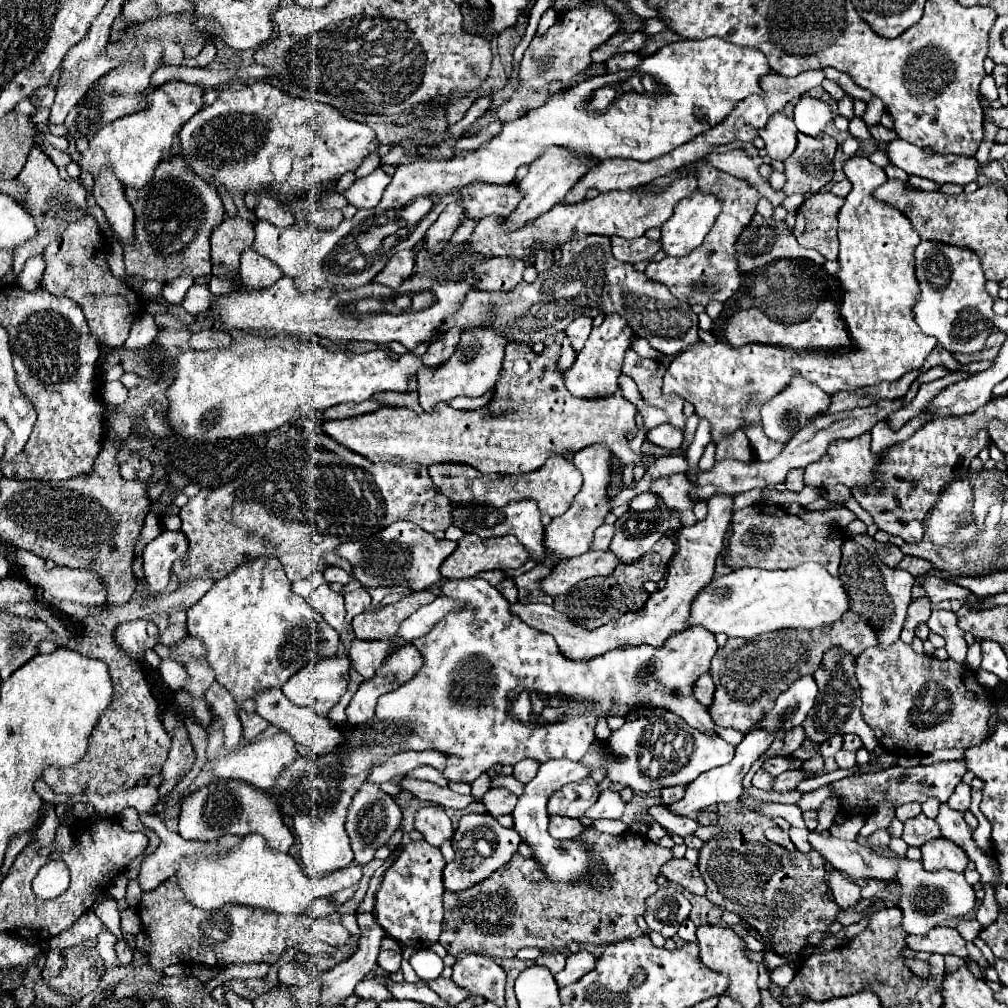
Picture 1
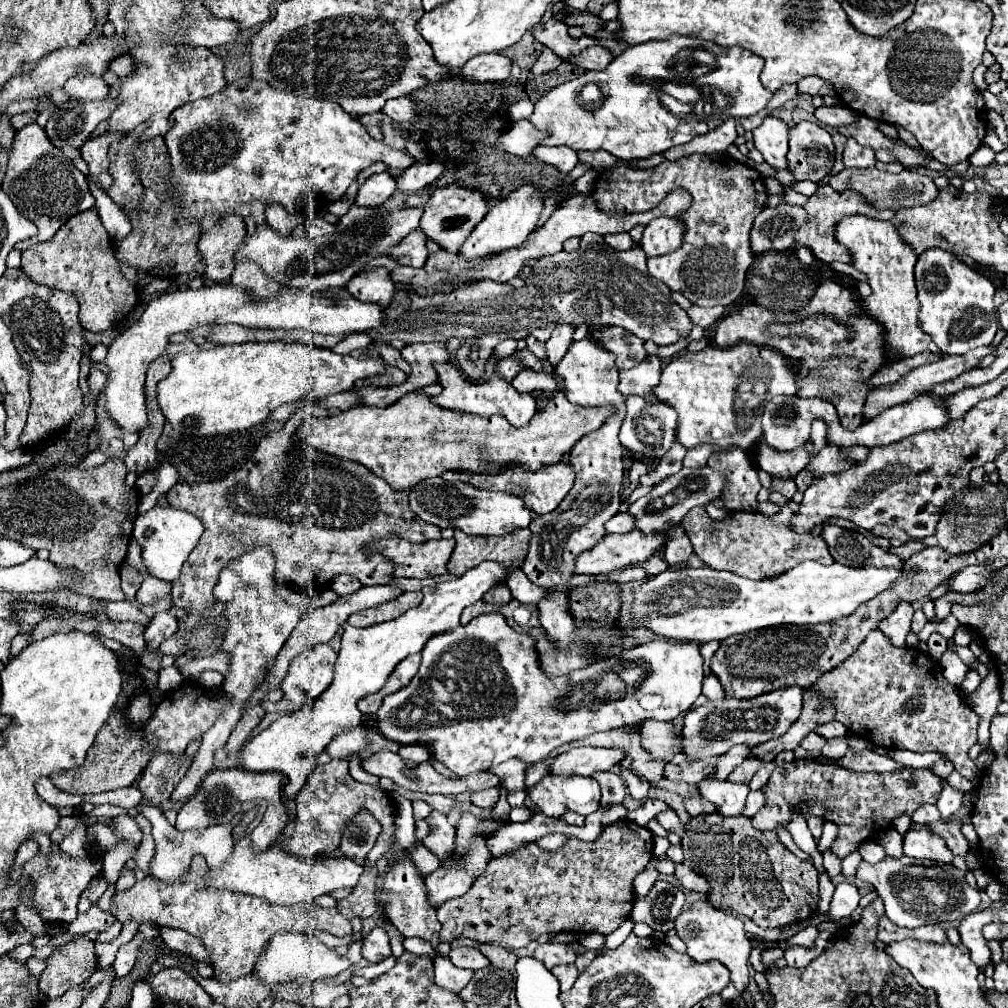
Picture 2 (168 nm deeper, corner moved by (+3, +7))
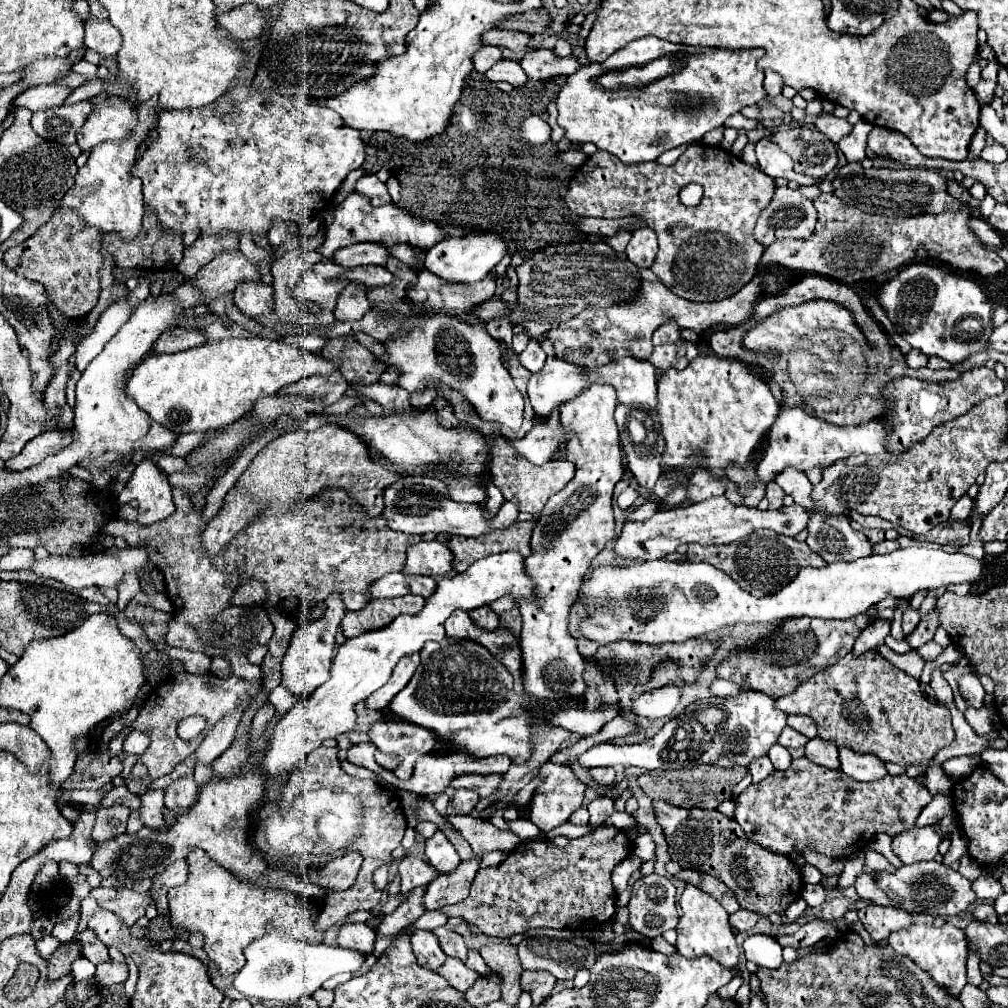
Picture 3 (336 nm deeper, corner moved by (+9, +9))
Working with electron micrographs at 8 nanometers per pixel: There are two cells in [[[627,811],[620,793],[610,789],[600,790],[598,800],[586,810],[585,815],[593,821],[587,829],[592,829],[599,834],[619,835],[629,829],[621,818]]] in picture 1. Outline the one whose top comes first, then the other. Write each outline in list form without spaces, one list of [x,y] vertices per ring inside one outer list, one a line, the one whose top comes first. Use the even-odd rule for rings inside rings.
[[[610,789],[600,790],[598,800],[595,804],[586,810],[585,815],[592,820],[597,819],[621,819],[623,813],[627,811],[620,793]]]
[[[597,819],[593,820],[587,829],[592,829],[595,832],[599,832],[599,834],[619,835],[627,831],[629,826],[621,819]]]

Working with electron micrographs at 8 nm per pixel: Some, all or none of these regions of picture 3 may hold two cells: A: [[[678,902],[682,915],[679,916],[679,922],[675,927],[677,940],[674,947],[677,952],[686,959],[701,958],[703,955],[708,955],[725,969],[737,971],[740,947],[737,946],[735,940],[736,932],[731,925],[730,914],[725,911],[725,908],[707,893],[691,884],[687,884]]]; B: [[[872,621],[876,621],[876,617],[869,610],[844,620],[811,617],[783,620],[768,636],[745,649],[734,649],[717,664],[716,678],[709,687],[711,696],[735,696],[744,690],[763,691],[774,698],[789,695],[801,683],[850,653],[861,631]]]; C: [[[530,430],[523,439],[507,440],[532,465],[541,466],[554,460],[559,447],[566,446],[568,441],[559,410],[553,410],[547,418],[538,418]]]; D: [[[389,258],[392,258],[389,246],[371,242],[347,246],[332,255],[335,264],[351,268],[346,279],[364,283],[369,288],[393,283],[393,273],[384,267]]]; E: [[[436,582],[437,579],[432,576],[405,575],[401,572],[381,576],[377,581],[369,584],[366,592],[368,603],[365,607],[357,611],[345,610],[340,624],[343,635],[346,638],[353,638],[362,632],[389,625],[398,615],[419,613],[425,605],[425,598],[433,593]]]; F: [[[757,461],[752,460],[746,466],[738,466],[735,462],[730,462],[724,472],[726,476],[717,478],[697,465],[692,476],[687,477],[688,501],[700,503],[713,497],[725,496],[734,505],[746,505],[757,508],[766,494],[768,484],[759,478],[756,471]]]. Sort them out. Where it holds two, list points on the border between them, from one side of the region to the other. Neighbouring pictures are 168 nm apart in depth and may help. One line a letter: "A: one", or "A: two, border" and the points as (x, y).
A: one
B: two, border (716, 678), (720, 677), (730, 680), (743, 690)
C: one
D: two, border (383, 266), (379, 264), (361, 264), (351, 268)
E: two, border (424, 598), (419, 594), (407, 593), (394, 597), (372, 598), (368, 601)
F: two, border (726, 476), (736, 484), (744, 503)

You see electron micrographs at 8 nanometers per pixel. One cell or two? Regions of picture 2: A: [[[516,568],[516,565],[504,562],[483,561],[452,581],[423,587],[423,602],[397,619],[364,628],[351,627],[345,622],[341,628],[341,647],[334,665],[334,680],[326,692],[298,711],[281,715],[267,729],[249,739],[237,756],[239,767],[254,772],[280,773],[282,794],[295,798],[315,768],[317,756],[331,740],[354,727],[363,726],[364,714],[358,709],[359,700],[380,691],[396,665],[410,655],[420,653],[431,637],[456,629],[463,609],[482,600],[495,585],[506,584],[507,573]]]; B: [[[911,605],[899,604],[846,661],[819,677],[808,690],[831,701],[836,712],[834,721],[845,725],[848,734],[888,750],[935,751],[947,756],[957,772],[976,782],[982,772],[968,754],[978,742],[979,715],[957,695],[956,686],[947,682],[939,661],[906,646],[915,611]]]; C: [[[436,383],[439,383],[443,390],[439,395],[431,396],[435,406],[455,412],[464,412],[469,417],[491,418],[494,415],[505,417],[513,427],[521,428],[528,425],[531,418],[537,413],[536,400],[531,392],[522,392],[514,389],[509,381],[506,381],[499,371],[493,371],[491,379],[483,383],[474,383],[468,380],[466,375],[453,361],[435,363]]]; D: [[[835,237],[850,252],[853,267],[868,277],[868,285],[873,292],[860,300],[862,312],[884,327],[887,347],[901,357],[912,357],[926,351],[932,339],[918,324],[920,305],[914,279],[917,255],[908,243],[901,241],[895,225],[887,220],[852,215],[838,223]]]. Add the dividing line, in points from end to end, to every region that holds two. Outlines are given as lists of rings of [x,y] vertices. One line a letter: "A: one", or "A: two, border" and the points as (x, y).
A: one
B: two, border (877, 628), (893, 645), (905, 646)
C: one
D: one

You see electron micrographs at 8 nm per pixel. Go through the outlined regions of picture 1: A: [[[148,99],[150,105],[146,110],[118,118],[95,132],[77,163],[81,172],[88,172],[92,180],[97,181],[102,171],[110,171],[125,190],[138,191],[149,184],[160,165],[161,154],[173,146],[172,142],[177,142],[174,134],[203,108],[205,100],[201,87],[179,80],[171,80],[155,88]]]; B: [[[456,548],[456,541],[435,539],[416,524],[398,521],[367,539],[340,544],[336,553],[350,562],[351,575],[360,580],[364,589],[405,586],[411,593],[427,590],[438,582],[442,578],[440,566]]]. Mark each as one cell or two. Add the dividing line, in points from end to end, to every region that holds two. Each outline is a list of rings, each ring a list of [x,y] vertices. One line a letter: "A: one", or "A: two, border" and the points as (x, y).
A: one
B: one

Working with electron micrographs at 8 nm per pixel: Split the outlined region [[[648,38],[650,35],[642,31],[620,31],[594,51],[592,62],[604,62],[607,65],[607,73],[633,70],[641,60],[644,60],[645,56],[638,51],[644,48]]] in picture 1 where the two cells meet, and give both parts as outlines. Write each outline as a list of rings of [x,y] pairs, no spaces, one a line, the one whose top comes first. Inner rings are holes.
[[[620,31],[614,37],[602,44],[592,55],[592,62],[606,62],[610,57],[625,52],[637,52],[644,48],[644,44],[650,35],[642,31],[624,32]]]
[[[625,52],[616,54],[606,60],[607,73],[618,73],[621,71],[633,70],[645,56],[637,52]]]

